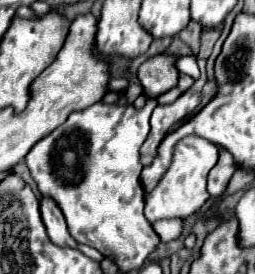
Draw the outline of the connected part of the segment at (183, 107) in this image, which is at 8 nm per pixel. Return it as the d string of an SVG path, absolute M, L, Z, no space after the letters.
M186 90L176 102L166 104L166 106L156 106L150 118L150 134L146 138L146 142L140 148L140 156L142 156L142 164L148 166L154 158L156 158L156 150L158 144L162 142L162 138L176 126L180 124L186 116L190 116L194 112L194 108L200 104L202 94L196 90Z

